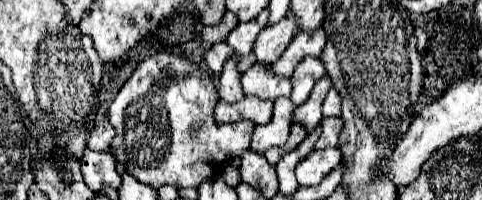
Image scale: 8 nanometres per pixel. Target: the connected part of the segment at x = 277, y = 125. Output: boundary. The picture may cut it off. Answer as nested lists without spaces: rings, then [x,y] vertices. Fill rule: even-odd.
[[[280,97],[274,101],[274,115],[266,125],[256,125],[252,133],[250,149],[256,153],[264,153],[268,147],[284,145],[290,135],[292,125],[292,103],[288,97]]]

